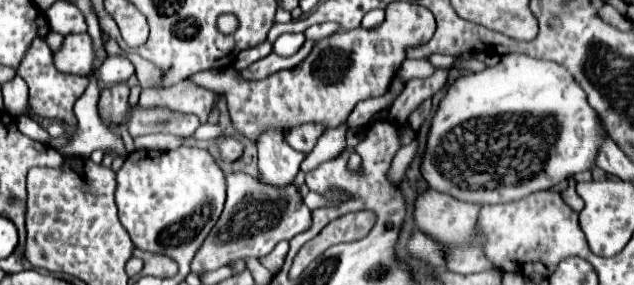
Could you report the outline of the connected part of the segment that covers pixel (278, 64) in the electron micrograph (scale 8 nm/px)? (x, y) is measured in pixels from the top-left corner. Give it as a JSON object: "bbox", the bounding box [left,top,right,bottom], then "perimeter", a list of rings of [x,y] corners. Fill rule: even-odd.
{"bbox":[242,39,314,79],"perimeter":[[[308,39],[302,49],[290,57],[280,57],[276,53],[270,53],[268,57],[252,63],[248,69],[242,71],[242,77],[244,79],[264,79],[276,71],[282,71],[282,69],[290,69],[290,67],[296,67],[298,63],[302,63],[302,59],[306,59],[306,55],[312,51],[314,47],[314,39]]]}

